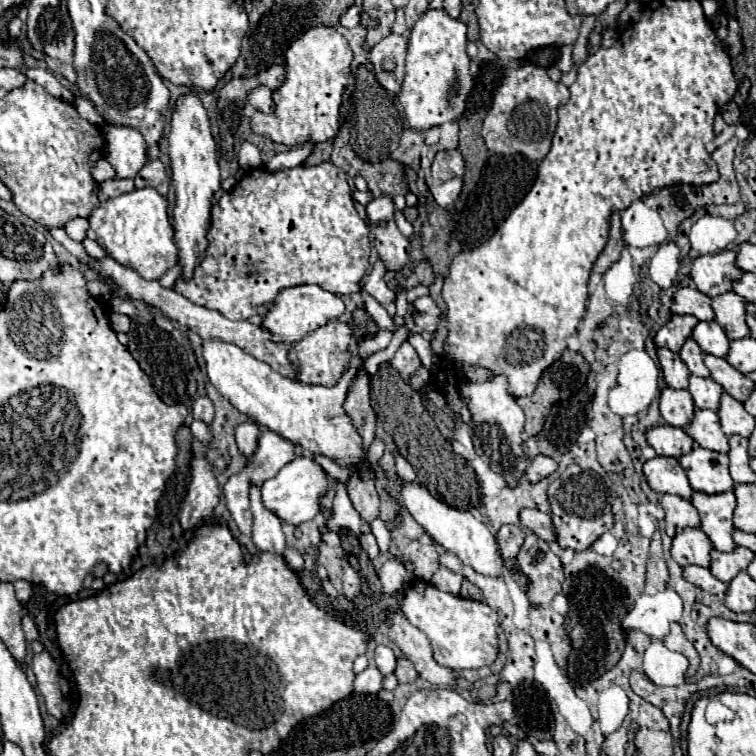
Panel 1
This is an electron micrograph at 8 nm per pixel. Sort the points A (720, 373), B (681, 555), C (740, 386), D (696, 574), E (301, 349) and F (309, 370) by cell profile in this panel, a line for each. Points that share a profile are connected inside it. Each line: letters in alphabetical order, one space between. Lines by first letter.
A C
B
D
E F

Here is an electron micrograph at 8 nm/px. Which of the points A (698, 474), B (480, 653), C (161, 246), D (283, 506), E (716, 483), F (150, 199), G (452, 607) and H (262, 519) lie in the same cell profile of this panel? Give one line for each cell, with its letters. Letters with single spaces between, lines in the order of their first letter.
A E
B G
C F
D
H

